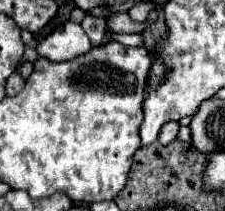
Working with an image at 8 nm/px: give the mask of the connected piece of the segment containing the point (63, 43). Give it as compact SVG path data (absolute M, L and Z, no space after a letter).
M68 20L38 44L38 56L54 62L64 62L88 52L90 48L92 44L82 26Z

